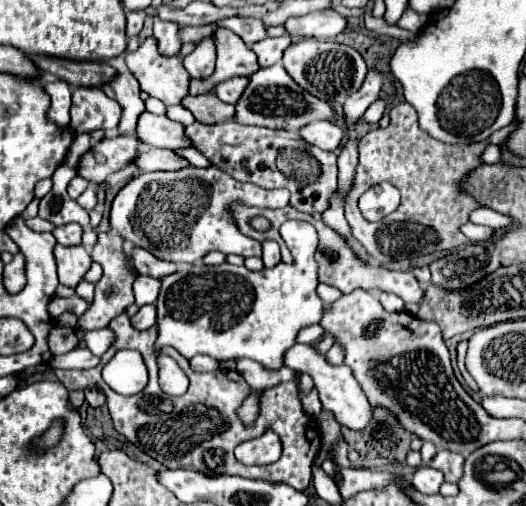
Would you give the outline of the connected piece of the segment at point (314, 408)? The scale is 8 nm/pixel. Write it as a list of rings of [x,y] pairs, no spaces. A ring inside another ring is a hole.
[[[312,390],[306,398],[302,398],[302,406],[304,406],[304,410],[306,410],[306,414],[308,414],[310,418],[318,418],[322,404],[320,404],[320,400],[318,400],[318,396],[316,396],[316,390]]]

